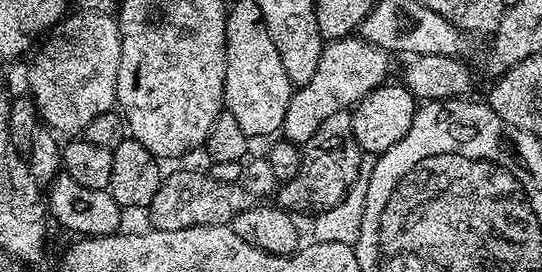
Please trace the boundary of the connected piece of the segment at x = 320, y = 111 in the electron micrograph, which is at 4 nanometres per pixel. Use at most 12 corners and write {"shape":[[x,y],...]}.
{"shape":[[327,42],[292,93],[282,137],[296,144],[388,81],[388,51]]}

